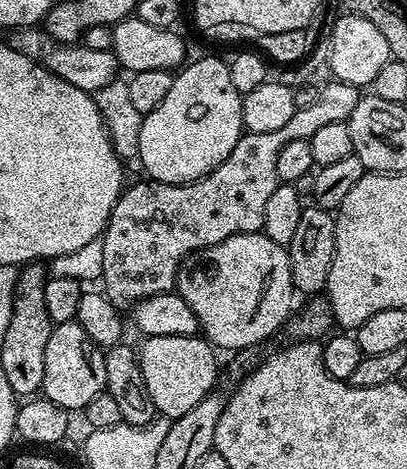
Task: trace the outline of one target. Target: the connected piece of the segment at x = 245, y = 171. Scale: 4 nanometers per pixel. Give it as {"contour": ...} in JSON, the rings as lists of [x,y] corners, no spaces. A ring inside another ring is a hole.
{"contour":[[[332,78],[315,92],[313,99],[308,99],[304,107],[296,107],[293,117],[289,117],[281,129],[273,129],[273,133],[245,133],[233,145],[233,153],[217,165],[205,177],[193,180],[192,183],[157,183],[142,181],[126,188],[119,200],[113,205],[111,216],[104,229],[101,240],[104,245],[104,271],[101,278],[102,290],[120,309],[130,308],[140,299],[156,295],[162,291],[175,291],[179,277],[179,266],[186,256],[202,247],[217,245],[217,241],[225,241],[225,237],[233,237],[241,233],[262,232],[265,221],[265,201],[273,189],[280,185],[277,177],[277,155],[289,141],[309,139],[317,129],[334,123],[346,123],[357,105],[360,88],[349,85],[345,81]]]}

